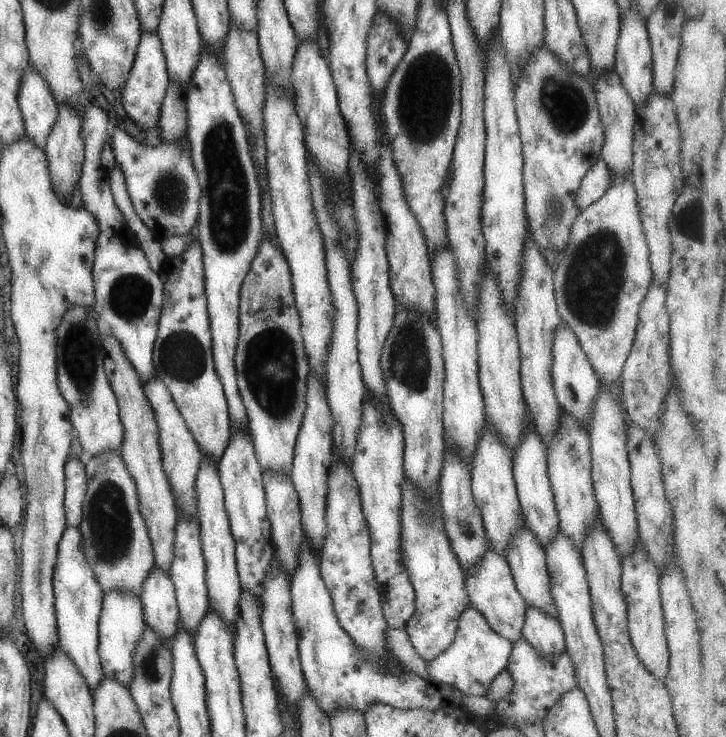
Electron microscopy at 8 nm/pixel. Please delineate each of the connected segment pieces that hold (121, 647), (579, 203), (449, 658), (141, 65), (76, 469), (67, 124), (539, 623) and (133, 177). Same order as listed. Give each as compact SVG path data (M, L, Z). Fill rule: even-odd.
M109 590L103 594L98 621L97 655L104 676L129 687L133 674L133 650L143 632L144 617L138 596L127 590Z
M597 158L595 163L586 174L583 174L581 178L579 188L575 190L573 194L573 202L575 202L575 208L583 210L596 202L601 196L603 196L604 191L607 190L609 186L609 171L607 169L607 164L603 161L603 158Z
M471 606L461 612L456 624L453 642L425 664L427 676L437 685L445 684L467 696L481 697L491 686L491 680L507 668L513 642L495 634L485 622L485 618Z
M140 32L139 43L135 52L135 60L129 68L129 73L120 93L123 99L125 113L136 125L143 130L155 129L155 122L159 118L159 106L167 88L169 76L163 54L161 42L156 32Z
M67 460L64 465L65 492L63 508L65 508L66 526L78 526L82 510L82 501L85 495L87 478L84 465L78 460Z
M66 103L56 105L57 118L55 118L55 124L51 126L47 138L45 138L45 145L42 150L47 156L47 169L49 170L49 176L51 176L53 192L59 198L59 202L63 203L63 200L69 196L69 192L78 185L84 160L83 142L80 136L82 116L77 115L77 110Z
M525 606L522 638L537 650L537 655L557 656L564 650L564 635L557 618L551 618L549 614L543 614L543 610L533 606Z
M117 125L113 127L111 138L111 150L116 166L123 172L133 210L153 236L161 239L184 236L194 231L200 190L188 146L181 148L181 144L161 142L153 148L143 144L143 141L133 140Z

